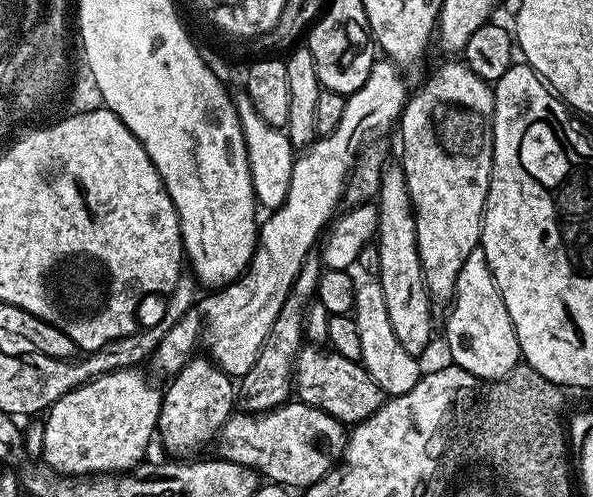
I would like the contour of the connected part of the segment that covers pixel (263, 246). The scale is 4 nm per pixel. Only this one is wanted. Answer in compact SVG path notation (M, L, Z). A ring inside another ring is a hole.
M376 60L369 71L369 79L365 79L362 87L344 100L337 127L333 127L331 133L316 136L296 156L293 175L289 179L289 193L279 209L268 212L264 221L262 218L257 229L255 254L245 272L230 285L208 292L211 293L208 297L200 296L197 304L181 315L169 331L165 331L153 352L157 368L164 369L167 375L178 373L196 356L198 349L195 348L200 341L207 348L206 356L228 377L241 379L247 374L283 306L285 294L303 266L304 258L314 243L316 246L321 232L332 218L335 204L344 198L347 179L361 143L370 138L367 136L374 129L387 129L398 122L409 96L409 88L399 73L402 73L400 66L394 61Z

